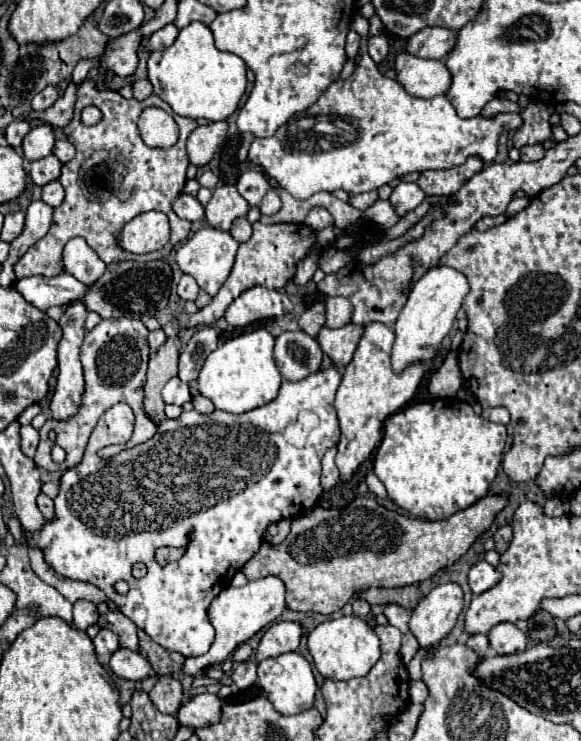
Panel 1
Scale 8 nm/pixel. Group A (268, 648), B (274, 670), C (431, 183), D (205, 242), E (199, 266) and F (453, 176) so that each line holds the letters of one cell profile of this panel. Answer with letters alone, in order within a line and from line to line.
A
B
C F
D E

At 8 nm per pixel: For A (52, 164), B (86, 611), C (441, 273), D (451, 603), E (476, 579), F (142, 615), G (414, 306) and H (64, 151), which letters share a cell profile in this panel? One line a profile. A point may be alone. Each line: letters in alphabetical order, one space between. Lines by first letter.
A
B
C G
D
E
F
H

